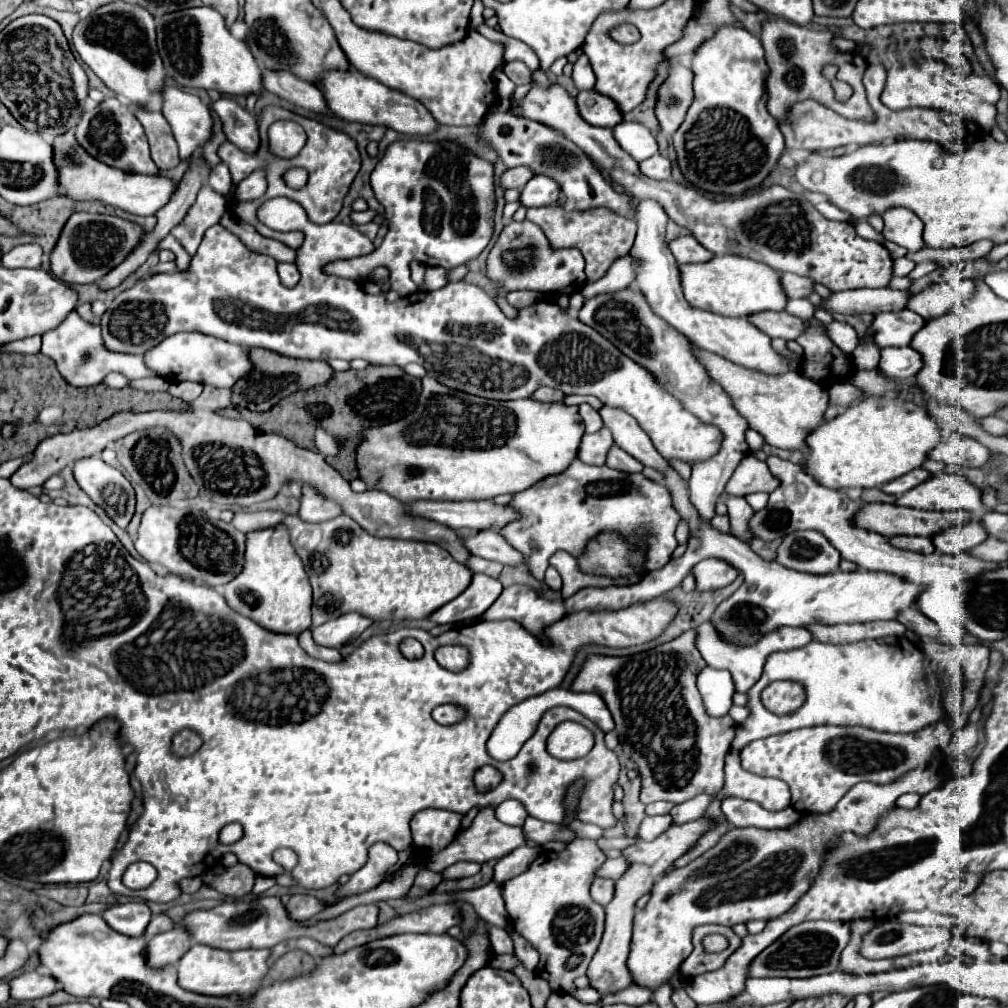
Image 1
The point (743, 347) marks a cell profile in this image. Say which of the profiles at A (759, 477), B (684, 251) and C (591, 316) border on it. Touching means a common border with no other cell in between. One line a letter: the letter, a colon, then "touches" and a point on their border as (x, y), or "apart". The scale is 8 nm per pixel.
A: apart
B: touches (672, 253)
C: touches (663, 318)

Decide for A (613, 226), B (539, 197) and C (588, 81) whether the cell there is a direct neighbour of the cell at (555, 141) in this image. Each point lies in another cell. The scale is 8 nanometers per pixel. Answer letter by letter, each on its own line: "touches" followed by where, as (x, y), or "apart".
A: touches (605, 207)
B: touches (553, 179)
C: apart

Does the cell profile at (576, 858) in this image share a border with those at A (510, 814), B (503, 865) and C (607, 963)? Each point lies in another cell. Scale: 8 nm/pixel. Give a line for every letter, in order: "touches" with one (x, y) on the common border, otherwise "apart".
A: apart
B: touches (525, 870)
C: touches (599, 942)

